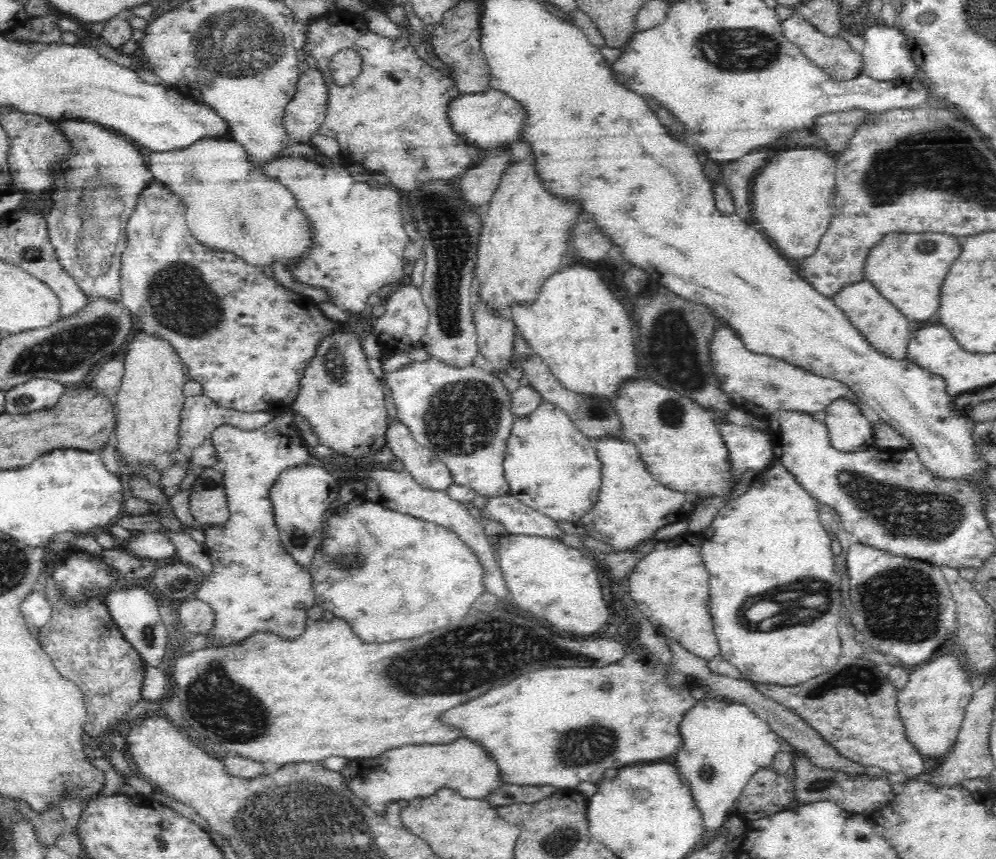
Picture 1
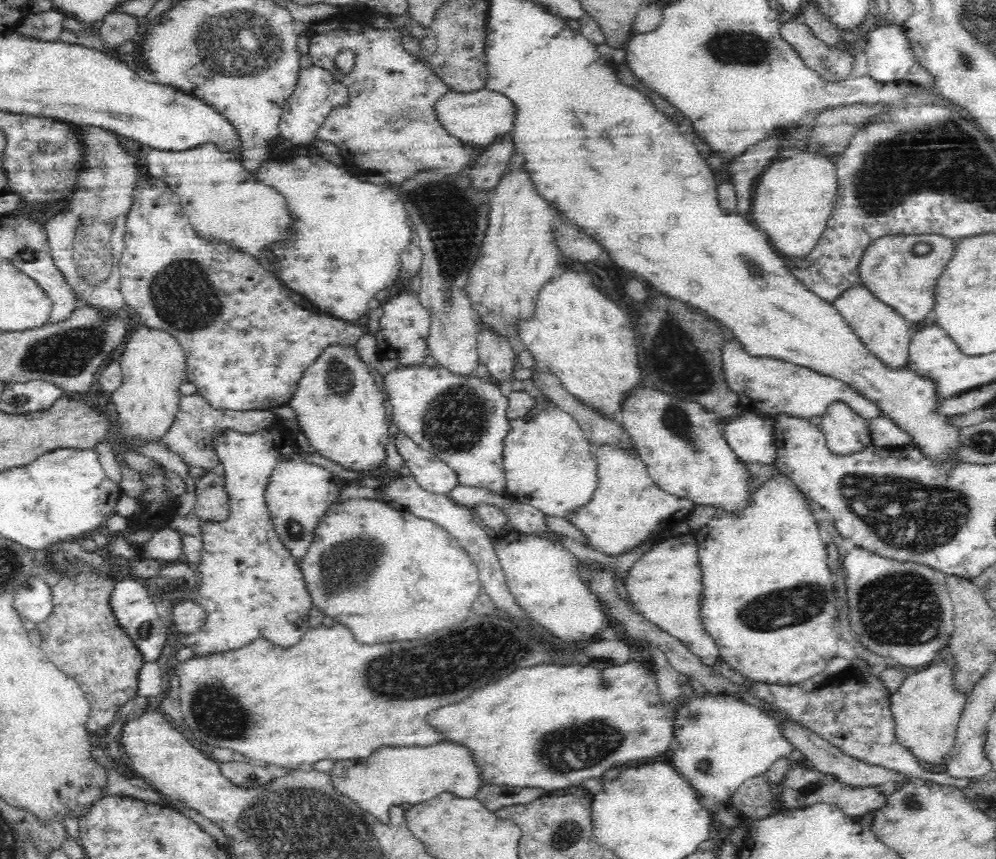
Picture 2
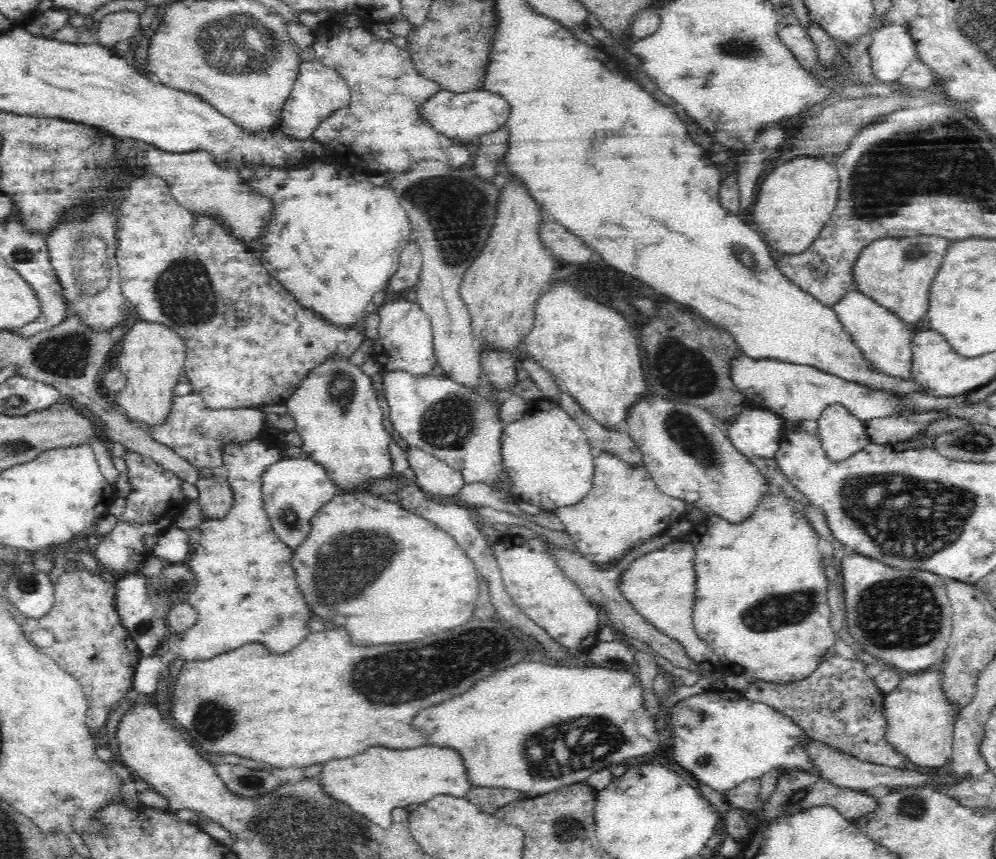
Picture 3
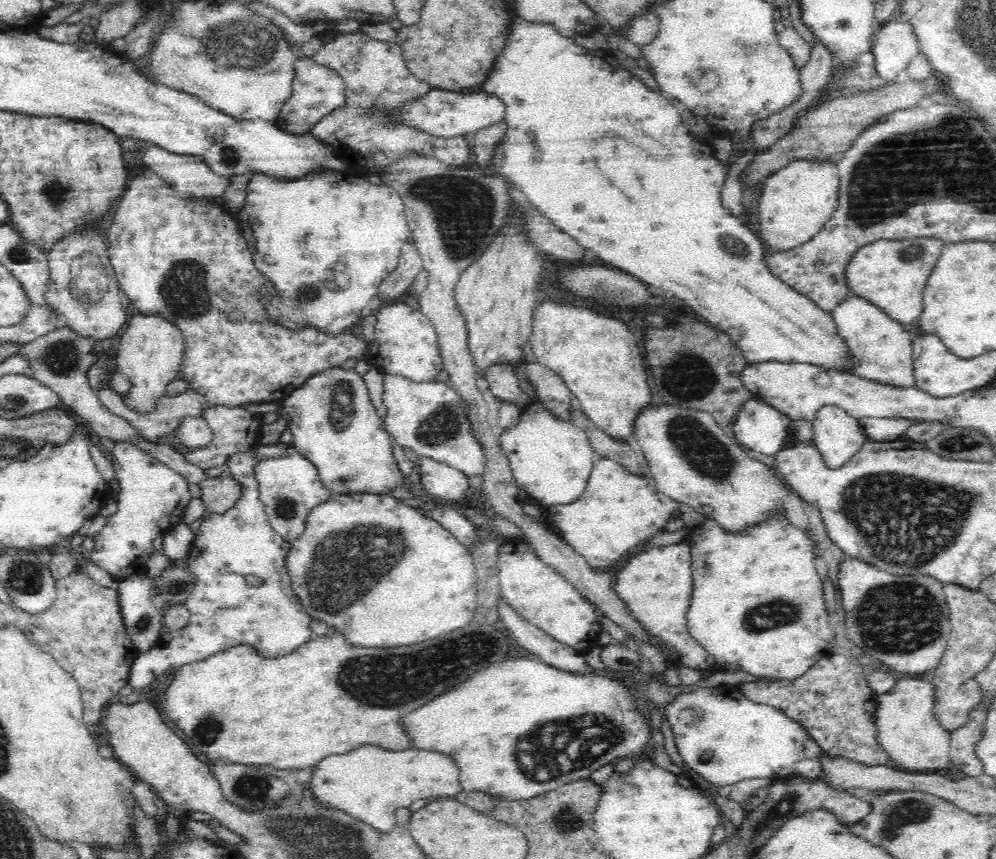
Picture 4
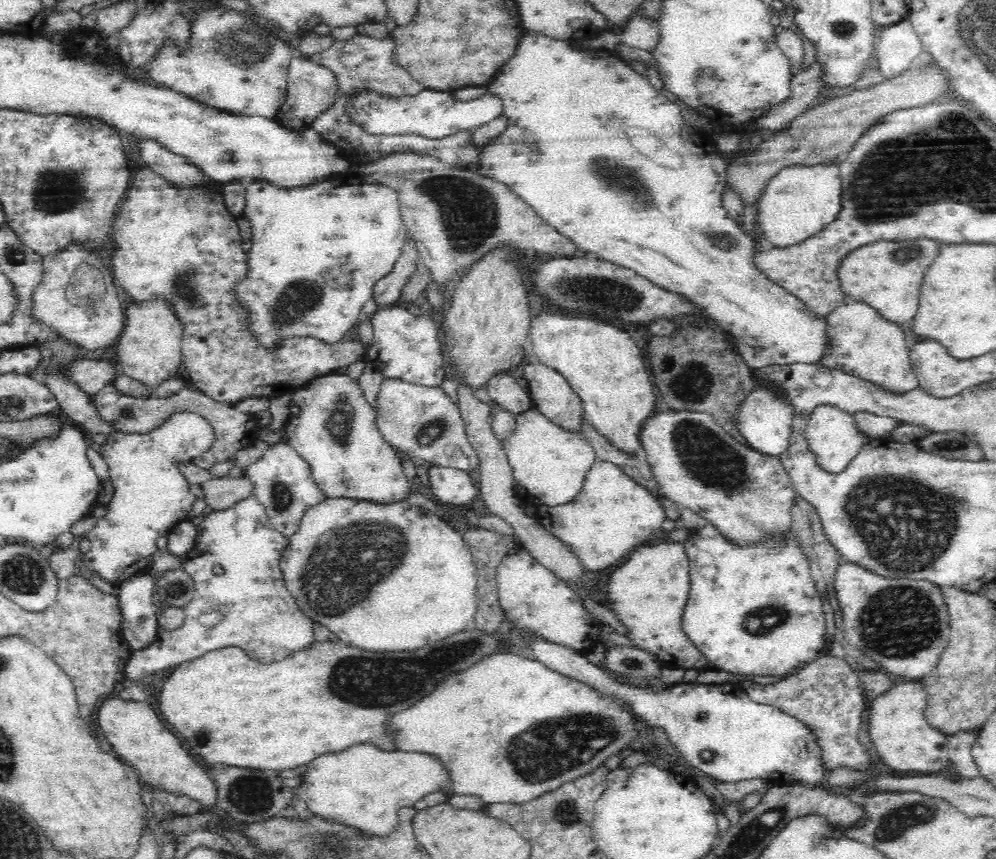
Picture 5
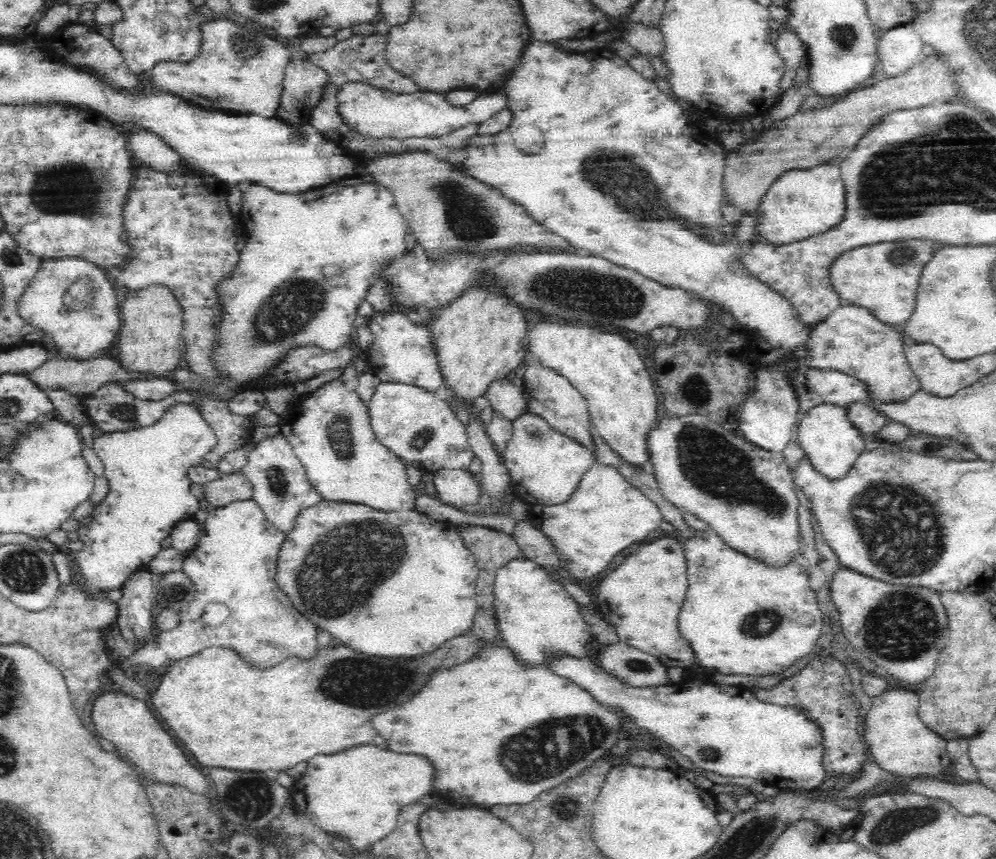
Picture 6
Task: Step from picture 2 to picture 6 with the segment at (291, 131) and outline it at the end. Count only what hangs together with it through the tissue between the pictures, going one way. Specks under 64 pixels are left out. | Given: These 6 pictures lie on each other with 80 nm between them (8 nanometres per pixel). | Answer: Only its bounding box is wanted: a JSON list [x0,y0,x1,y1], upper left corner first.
[276,59,328,123]

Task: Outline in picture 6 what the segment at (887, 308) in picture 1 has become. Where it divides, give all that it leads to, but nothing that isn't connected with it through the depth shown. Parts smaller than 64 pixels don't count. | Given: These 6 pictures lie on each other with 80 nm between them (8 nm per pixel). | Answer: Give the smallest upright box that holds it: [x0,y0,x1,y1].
[802,304,922,405]

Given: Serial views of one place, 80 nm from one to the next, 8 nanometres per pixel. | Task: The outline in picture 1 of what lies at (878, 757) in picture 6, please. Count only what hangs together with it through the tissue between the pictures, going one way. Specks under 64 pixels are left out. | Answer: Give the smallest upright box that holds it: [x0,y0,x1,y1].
[897,654,973,760]

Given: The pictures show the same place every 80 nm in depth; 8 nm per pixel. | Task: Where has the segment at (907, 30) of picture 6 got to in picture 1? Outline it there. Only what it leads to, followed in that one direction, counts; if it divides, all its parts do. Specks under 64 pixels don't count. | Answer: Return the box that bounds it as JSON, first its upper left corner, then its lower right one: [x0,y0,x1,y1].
[861,23,918,81]

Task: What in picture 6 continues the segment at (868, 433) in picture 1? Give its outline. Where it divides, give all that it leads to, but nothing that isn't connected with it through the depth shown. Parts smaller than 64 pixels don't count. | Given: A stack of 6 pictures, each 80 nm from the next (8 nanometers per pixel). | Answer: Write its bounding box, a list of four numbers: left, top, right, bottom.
[795,403,866,481]

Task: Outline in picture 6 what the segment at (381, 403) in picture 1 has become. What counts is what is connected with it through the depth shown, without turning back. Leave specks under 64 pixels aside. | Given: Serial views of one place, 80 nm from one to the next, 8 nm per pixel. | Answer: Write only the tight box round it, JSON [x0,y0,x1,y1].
[280,380,416,513]

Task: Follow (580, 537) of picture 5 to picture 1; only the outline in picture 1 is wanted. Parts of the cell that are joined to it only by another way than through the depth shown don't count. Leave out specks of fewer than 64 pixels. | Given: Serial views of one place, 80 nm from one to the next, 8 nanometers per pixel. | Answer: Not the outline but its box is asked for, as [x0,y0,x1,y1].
[578,438,698,552]

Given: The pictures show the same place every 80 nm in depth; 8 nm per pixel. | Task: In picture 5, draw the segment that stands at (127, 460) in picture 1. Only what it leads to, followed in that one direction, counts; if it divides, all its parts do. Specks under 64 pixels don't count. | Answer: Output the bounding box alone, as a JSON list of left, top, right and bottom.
[116,296,185,389]

